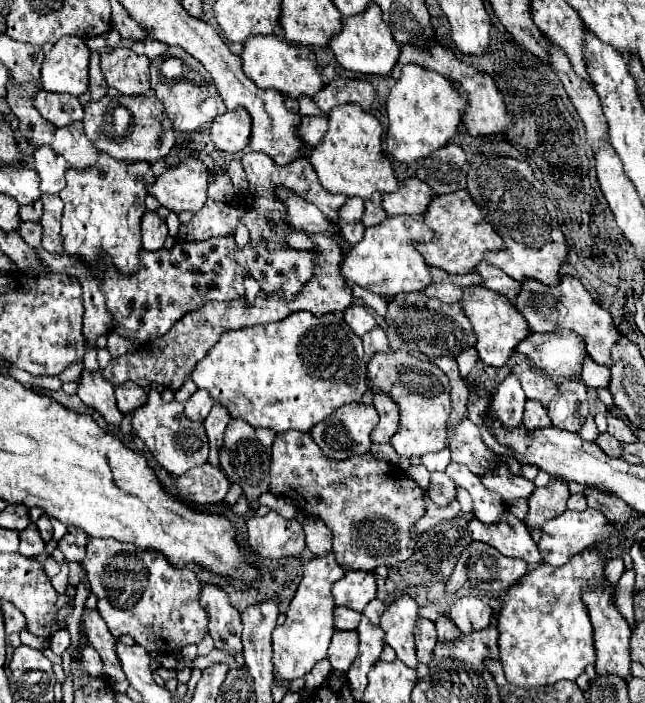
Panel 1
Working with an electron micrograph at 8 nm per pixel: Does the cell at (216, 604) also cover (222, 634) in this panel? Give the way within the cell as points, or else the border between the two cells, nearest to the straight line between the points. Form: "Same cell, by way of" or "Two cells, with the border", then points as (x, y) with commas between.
Same cell, by way of (221, 626)

